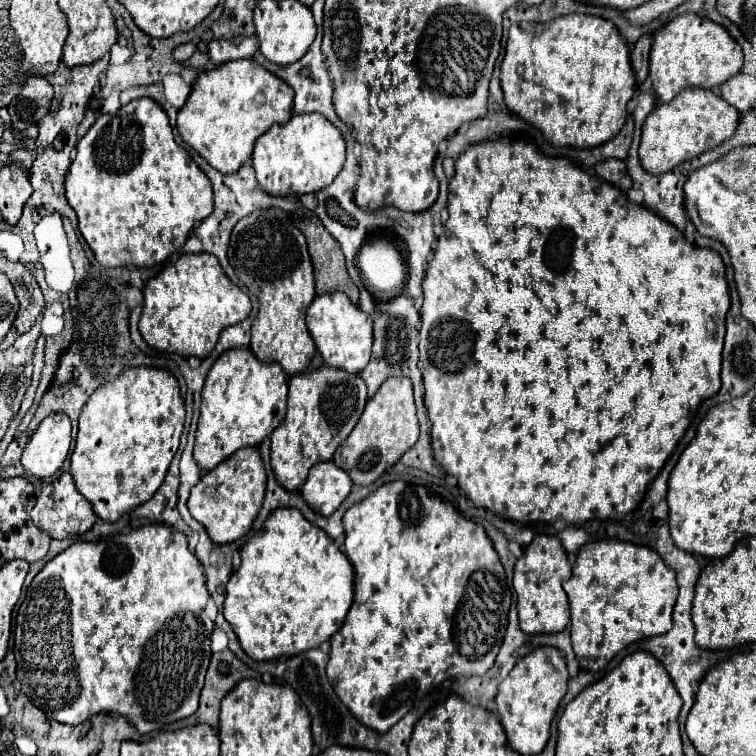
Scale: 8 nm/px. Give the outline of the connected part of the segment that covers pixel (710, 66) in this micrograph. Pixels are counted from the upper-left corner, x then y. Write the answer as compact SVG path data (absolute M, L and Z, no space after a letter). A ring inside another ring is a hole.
M683 14L665 24L653 34L653 46L649 56L649 76L653 80L653 92L661 102L671 102L683 88L717 88L735 76L743 66L743 50L729 36L729 32L697 14Z

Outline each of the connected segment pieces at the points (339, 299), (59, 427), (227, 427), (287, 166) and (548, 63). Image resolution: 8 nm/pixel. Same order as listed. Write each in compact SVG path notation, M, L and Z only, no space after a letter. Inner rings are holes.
M337 290L331 294L315 296L307 308L307 328L327 366L341 368L345 372L359 372L367 366L373 344L373 322L371 316L359 310L343 292Z
M57 412L47 416L35 434L31 436L27 448L23 450L23 468L37 478L51 478L63 466L71 444L71 422L67 414Z
M249 348L225 350L207 374L201 396L201 418L193 458L203 470L213 470L243 446L259 446L285 416L287 374L279 364L261 362Z
M293 114L285 126L271 126L257 138L251 160L257 182L267 194L301 196L325 188L339 174L345 162L345 140L323 114Z
M567 14L551 22L519 22L509 30L505 58L501 62L501 88L507 106L525 122L537 126L555 146L593 148L619 134L627 118L627 104L635 92L635 72L631 66L627 40L615 24L589 14Z

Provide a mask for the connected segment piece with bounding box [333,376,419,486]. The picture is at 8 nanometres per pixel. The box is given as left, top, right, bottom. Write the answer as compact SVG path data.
M389 378L379 392L367 400L365 412L347 440L337 448L333 462L343 468L359 486L373 484L387 468L391 468L419 438L419 422L415 416L413 388L407 378Z

